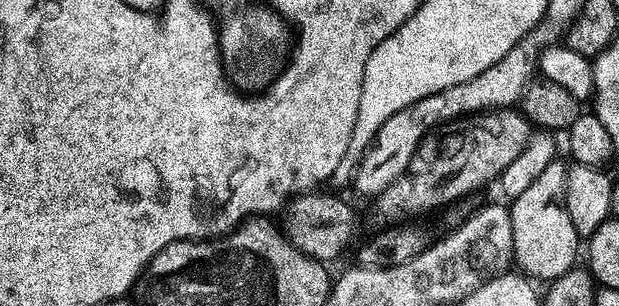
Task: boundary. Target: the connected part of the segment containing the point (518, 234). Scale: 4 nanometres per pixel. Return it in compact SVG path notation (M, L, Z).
M556 161L522 196L514 198L508 208L511 228L511 255L520 274L530 280L542 279L545 285L562 279L577 263L579 236L565 208L566 164Z

